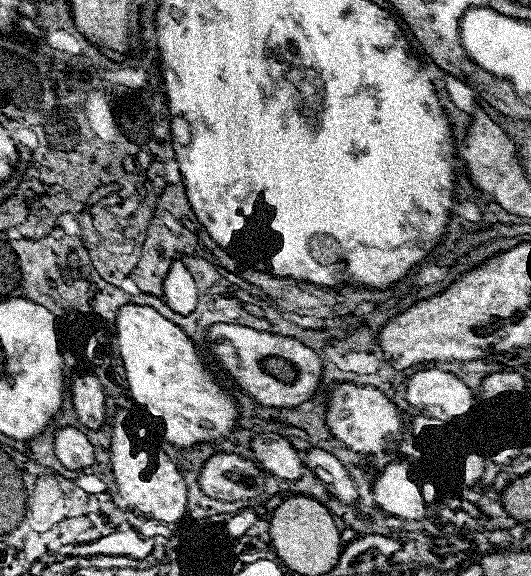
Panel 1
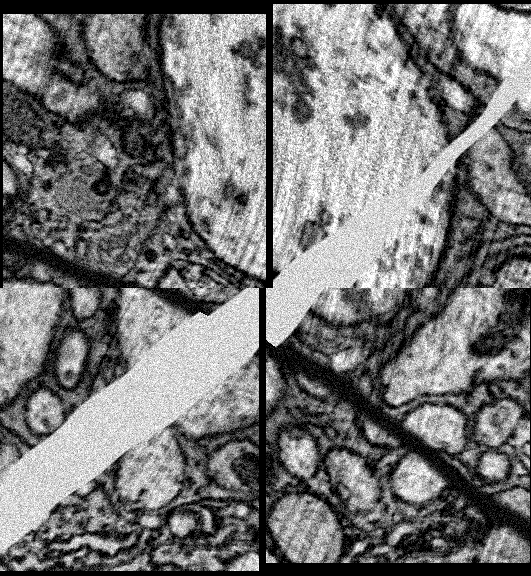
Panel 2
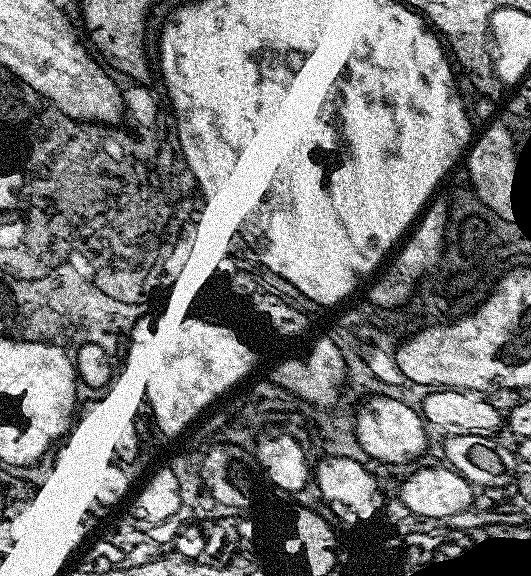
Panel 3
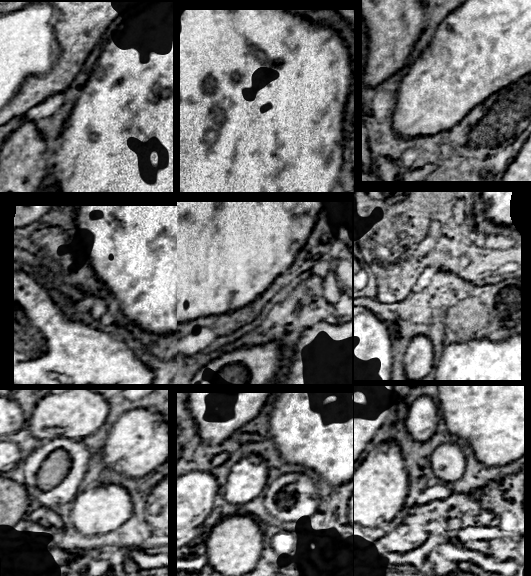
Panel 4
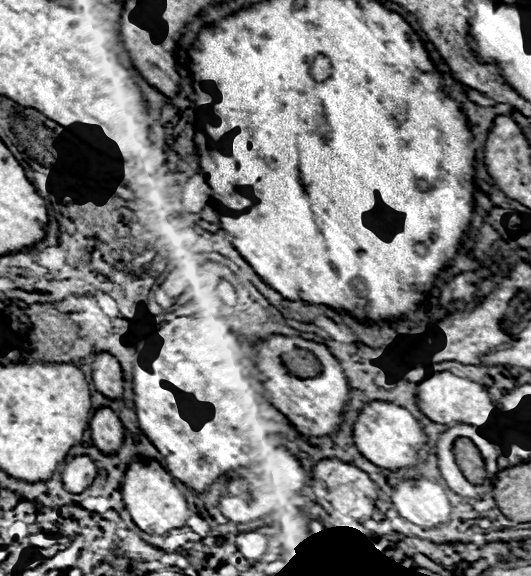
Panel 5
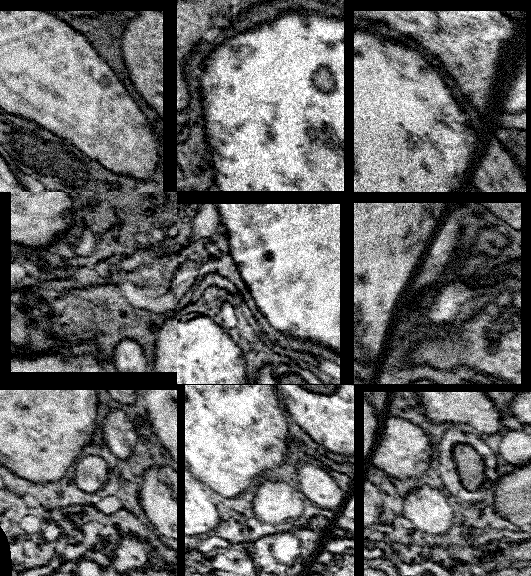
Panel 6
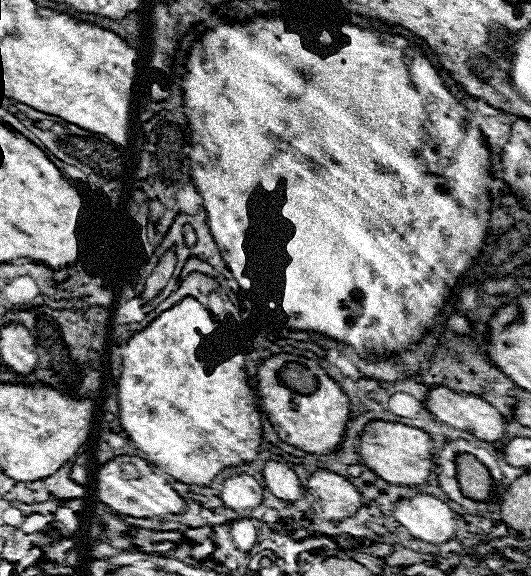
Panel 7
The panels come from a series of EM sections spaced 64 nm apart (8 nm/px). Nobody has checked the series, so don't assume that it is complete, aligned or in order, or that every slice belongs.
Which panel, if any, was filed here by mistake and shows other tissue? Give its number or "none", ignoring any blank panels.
none

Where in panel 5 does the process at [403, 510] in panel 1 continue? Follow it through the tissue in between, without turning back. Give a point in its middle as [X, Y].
[422, 501]

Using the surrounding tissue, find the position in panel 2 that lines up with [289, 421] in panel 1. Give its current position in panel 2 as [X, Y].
[314, 409]

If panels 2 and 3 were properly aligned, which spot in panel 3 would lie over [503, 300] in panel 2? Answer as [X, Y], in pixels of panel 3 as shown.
[515, 321]

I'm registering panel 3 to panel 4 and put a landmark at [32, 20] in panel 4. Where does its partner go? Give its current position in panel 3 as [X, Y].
[519, 26]

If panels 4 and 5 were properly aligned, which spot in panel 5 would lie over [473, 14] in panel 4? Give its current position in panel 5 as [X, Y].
[70, 32]

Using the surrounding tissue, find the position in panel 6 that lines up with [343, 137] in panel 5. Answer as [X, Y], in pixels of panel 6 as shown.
[361, 162]

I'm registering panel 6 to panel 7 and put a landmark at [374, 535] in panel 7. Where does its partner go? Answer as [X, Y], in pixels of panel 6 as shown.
[395, 538]

